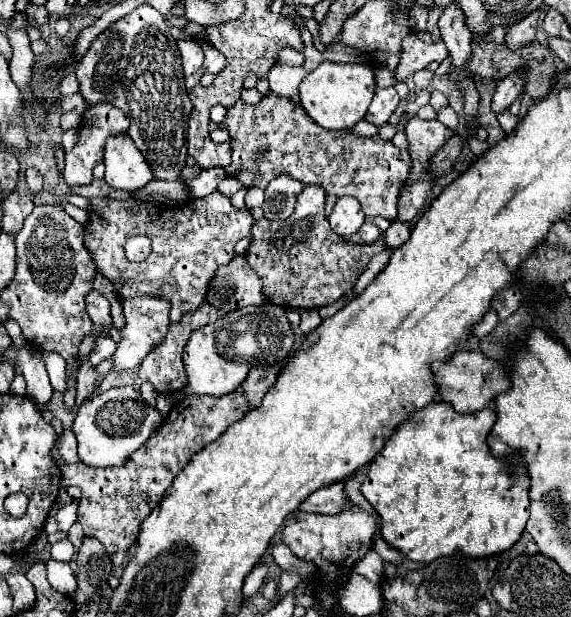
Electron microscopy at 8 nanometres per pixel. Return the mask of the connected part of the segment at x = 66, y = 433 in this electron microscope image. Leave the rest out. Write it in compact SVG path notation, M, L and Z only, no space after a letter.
M63 429L63 433L59 435L57 451L59 451L59 457L65 463L77 463L79 461L79 457L77 457L77 439L75 439L71 429Z

